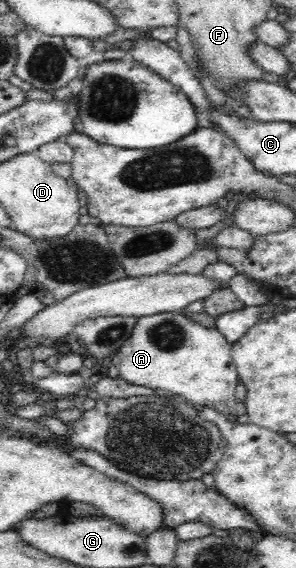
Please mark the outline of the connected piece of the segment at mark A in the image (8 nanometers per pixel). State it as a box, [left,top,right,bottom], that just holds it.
[105,311,246,417]

